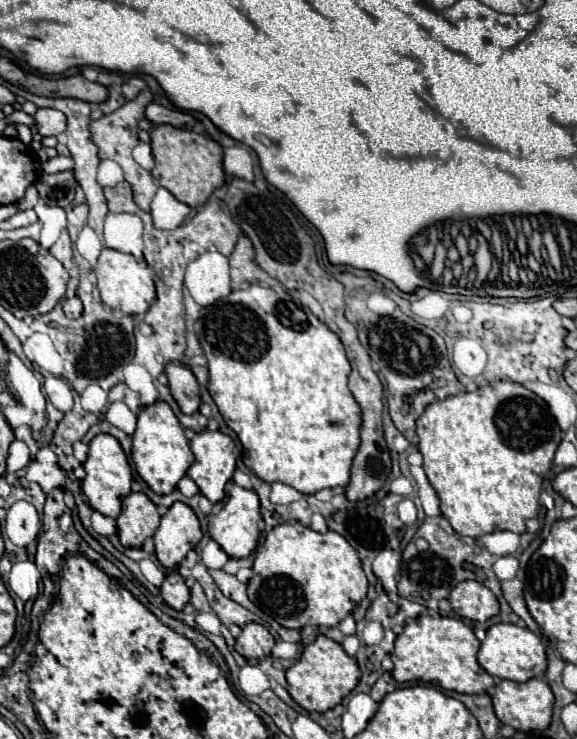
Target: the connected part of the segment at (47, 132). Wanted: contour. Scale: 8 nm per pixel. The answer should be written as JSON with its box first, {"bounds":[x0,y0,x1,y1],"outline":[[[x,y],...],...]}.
{"bounds":[34,108,66,136],"outline":[[[40,108],[34,114],[34,124],[40,136],[58,136],[66,130],[66,118],[60,114],[60,110],[52,108]]]}

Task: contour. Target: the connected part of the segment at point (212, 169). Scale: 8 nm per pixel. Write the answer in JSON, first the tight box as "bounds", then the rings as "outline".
{"bounds":[150,124,224,208],"outline":[[[168,124],[154,126],[150,134],[150,146],[154,156],[152,176],[164,186],[174,198],[184,202],[190,208],[198,208],[206,204],[210,194],[224,186],[224,168],[222,168],[222,146],[210,140],[204,134],[196,134],[190,130],[178,130]]]}

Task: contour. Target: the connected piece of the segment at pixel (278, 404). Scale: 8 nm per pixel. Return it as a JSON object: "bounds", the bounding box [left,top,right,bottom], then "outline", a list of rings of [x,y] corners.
{"bounds":[204,284,360,494],"outline":[[[250,284],[244,290],[234,290],[228,298],[208,306],[204,312],[204,354],[208,358],[208,370],[210,370],[210,382],[208,382],[208,392],[214,398],[220,414],[224,416],[226,424],[238,434],[242,442],[242,460],[244,464],[264,482],[282,482],[298,492],[304,494],[316,494],[322,488],[336,488],[336,486],[346,486],[350,480],[350,464],[352,458],[360,446],[360,406],[354,400],[352,392],[348,390],[348,374],[350,374],[350,362],[346,358],[344,346],[340,338],[324,324],[320,322],[306,306],[302,306],[298,300],[292,300],[288,292],[276,292],[270,286],[262,284]]]}

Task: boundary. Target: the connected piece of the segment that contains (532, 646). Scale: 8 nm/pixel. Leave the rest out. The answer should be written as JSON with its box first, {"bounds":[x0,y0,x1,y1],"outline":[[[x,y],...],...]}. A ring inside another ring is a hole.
{"bounds":[478,624,546,682],"outline":[[[494,624],[488,628],[486,638],[478,650],[480,666],[498,678],[514,680],[514,682],[528,682],[530,678],[542,678],[546,672],[546,650],[542,640],[530,632],[528,628],[520,628],[516,624]]]}

